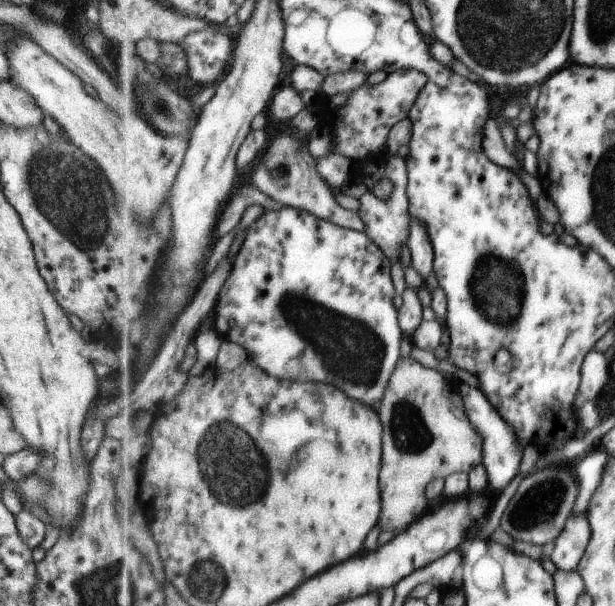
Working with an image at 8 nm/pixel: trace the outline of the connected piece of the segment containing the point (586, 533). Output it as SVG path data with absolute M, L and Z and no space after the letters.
M587 516L569 517L565 530L554 542L553 550L550 554L551 560L557 565L559 570L577 571L577 567L585 552L587 552L592 537L592 526L587 522Z

